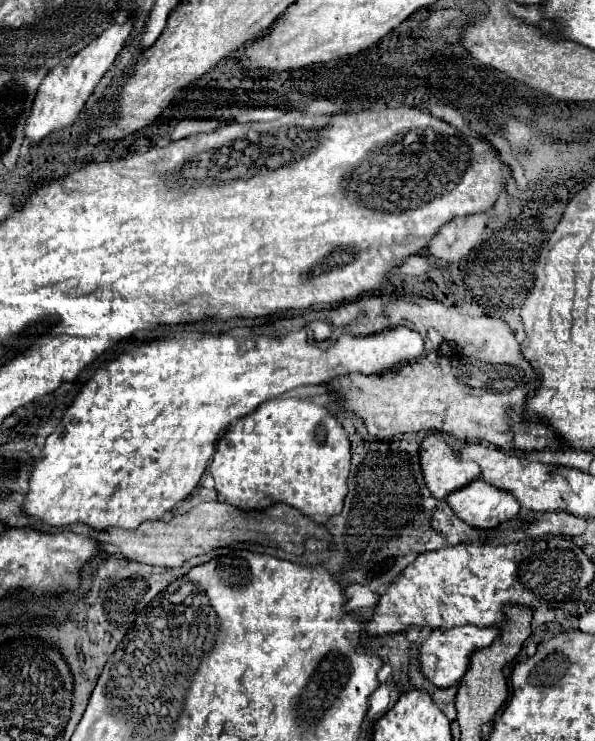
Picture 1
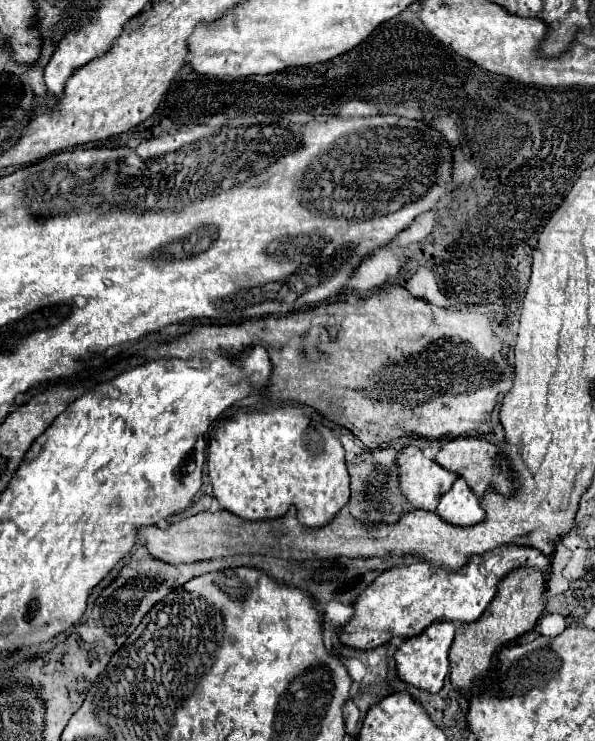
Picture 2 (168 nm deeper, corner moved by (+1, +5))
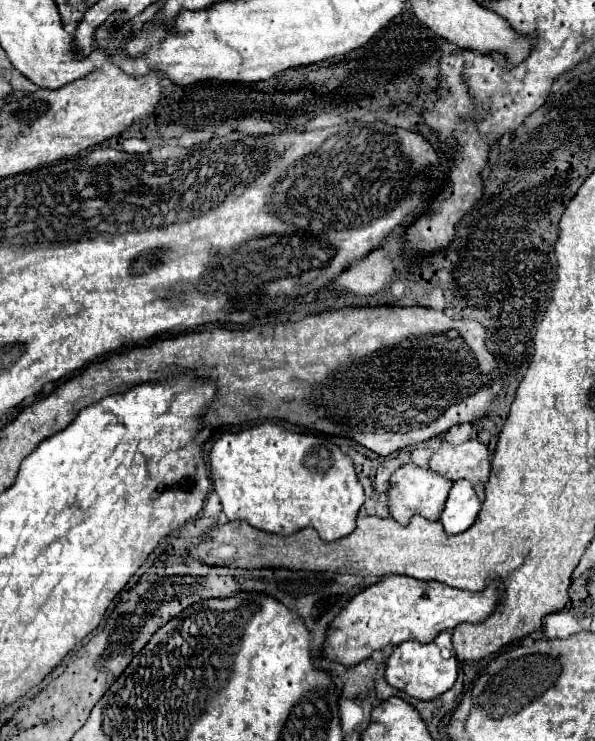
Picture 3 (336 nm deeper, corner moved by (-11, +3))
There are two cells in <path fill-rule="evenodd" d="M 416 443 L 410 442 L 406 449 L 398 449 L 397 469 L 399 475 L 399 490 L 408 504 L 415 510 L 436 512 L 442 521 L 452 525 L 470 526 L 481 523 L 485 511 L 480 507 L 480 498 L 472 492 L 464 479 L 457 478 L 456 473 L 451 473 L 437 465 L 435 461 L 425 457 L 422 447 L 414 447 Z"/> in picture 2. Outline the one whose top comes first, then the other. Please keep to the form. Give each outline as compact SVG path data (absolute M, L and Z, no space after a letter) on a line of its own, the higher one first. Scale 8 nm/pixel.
M410 442L406 444L410 447L398 449L399 490L415 510L435 512L440 497L452 488L457 475L426 459L422 447L414 447L415 444Z
M457 478L452 488L440 497L435 512L442 521L464 527L481 523L485 517L480 498L461 478Z

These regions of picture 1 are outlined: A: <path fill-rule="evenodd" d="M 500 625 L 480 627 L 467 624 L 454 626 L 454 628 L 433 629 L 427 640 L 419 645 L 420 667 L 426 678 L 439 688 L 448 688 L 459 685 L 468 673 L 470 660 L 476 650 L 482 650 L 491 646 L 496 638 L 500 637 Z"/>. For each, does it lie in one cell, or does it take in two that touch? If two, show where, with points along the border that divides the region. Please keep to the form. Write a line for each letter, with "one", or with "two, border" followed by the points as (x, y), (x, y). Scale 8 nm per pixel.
A: one

